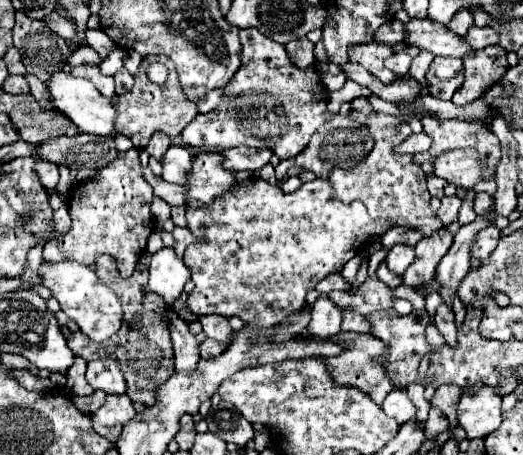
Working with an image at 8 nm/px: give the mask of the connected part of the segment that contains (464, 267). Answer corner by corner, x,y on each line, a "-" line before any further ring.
488,212
478,216
472,224
466,224
458,230
458,234
454,236
454,244
452,248
446,252
446,256
440,260
440,266
436,268
436,282
440,284
440,296
444,298
444,304
452,304
450,296
456,292
456,286
464,280
464,274
468,274
470,270
470,246
472,246
472,238
476,236
478,230
482,230
484,226
492,224
488,220
488,216
496,216
496,212

